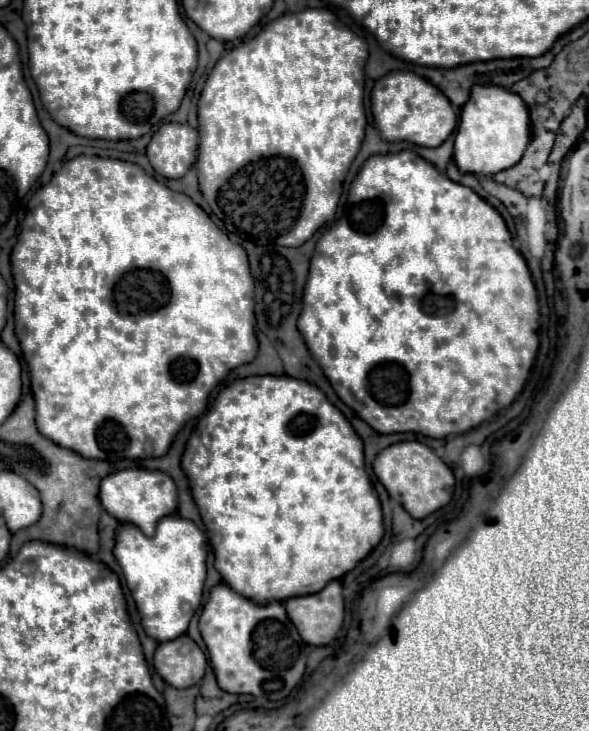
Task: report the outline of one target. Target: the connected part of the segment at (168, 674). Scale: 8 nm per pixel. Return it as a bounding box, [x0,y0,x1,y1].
[154,635,206,689]

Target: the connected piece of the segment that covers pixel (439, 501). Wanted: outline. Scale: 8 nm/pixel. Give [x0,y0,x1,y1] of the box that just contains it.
[374,441,456,519]

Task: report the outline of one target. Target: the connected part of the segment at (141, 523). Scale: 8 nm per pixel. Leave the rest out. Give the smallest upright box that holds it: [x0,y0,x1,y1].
[100,469,178,535]

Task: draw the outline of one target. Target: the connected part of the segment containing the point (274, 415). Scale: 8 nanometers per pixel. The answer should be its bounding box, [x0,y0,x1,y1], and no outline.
[182,375,384,605]

